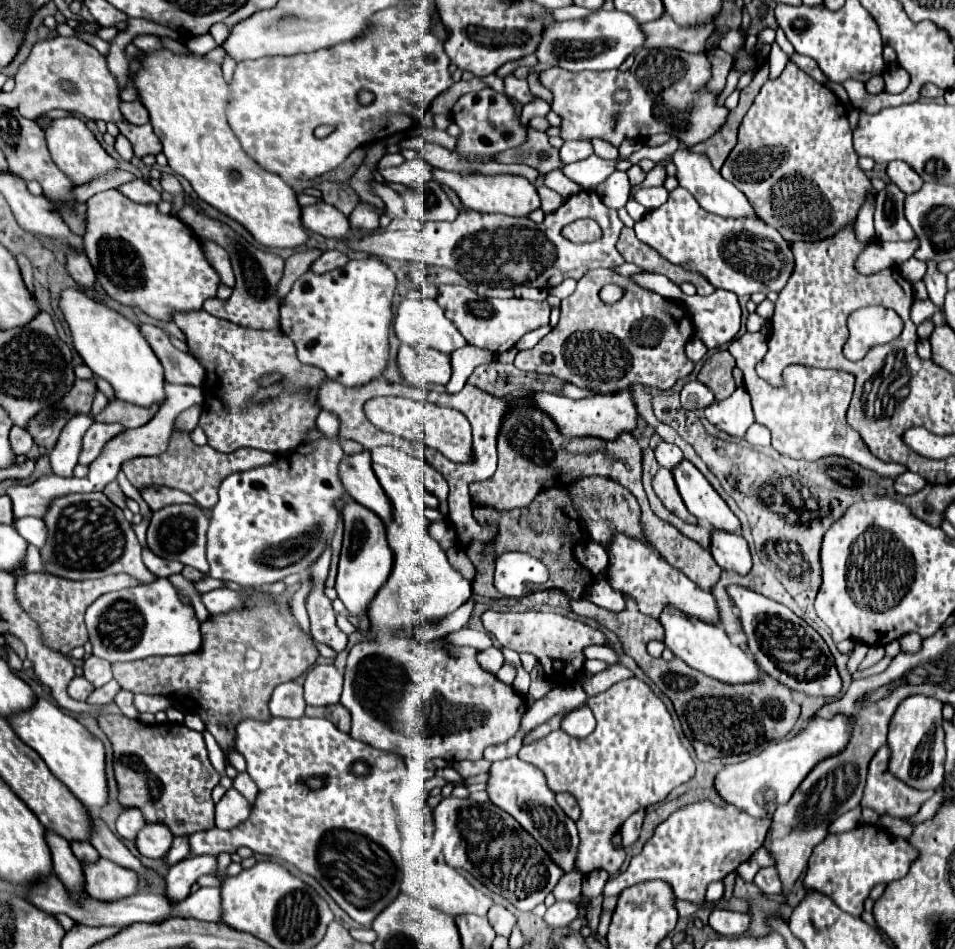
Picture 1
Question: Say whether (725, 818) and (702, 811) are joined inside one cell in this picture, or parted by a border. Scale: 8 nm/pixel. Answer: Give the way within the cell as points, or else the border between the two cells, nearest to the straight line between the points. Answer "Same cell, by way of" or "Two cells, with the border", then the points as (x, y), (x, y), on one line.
Same cell, by way of (714, 820)

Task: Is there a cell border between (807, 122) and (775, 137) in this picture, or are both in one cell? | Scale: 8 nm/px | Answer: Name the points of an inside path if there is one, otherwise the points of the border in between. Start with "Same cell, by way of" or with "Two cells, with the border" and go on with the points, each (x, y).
Same cell, by way of (791, 129)

